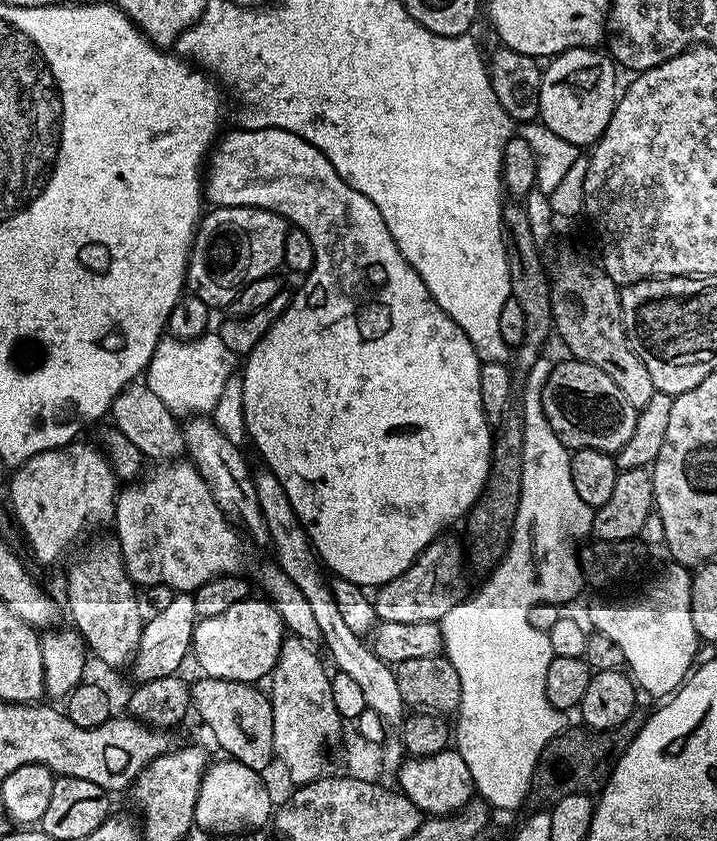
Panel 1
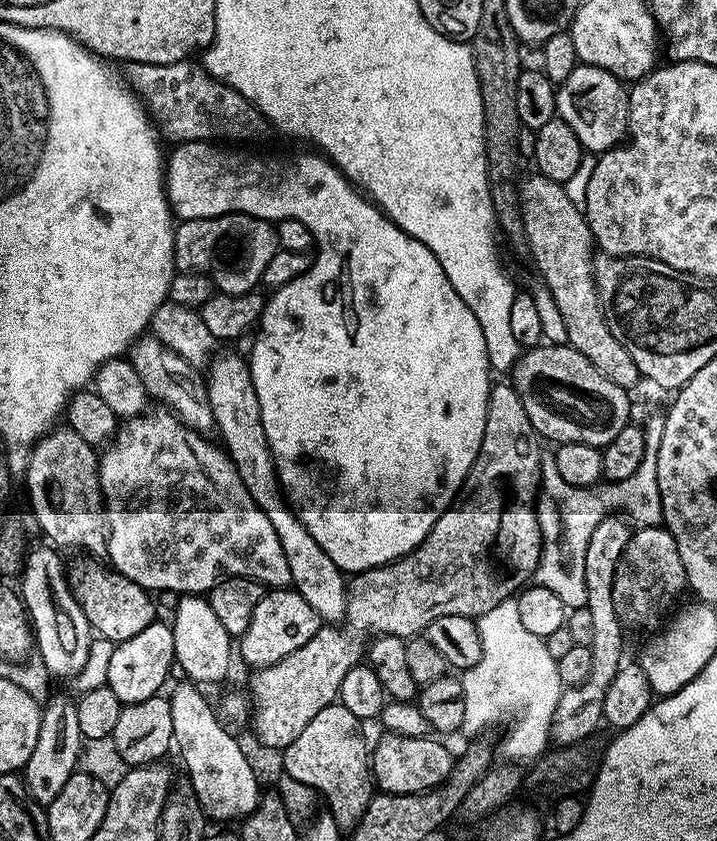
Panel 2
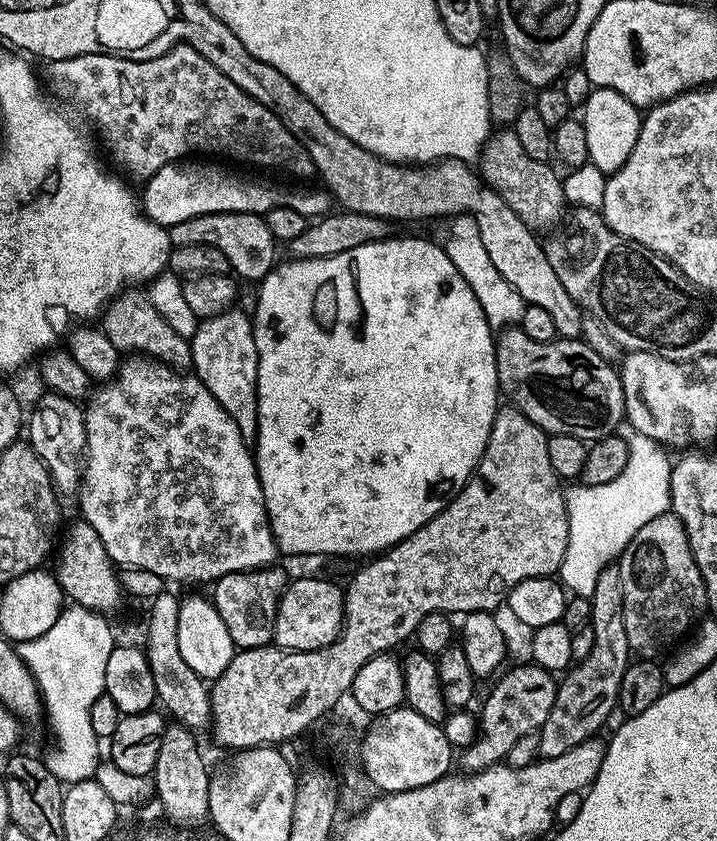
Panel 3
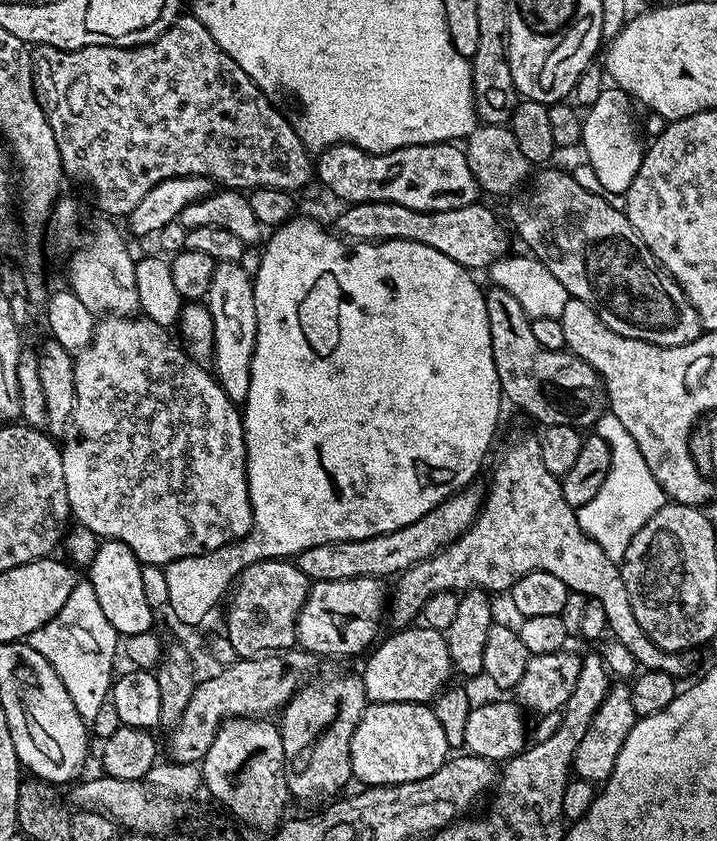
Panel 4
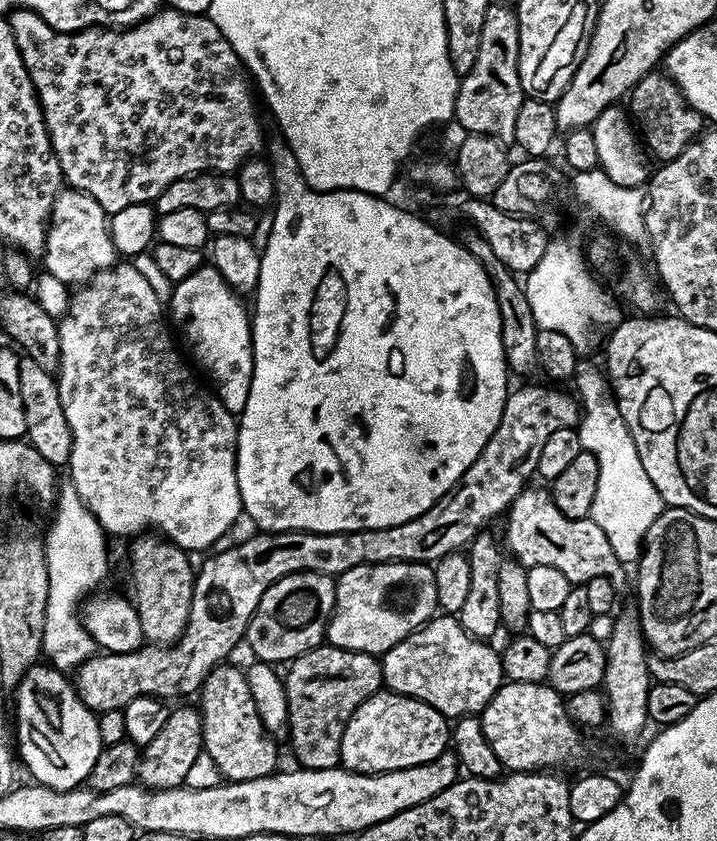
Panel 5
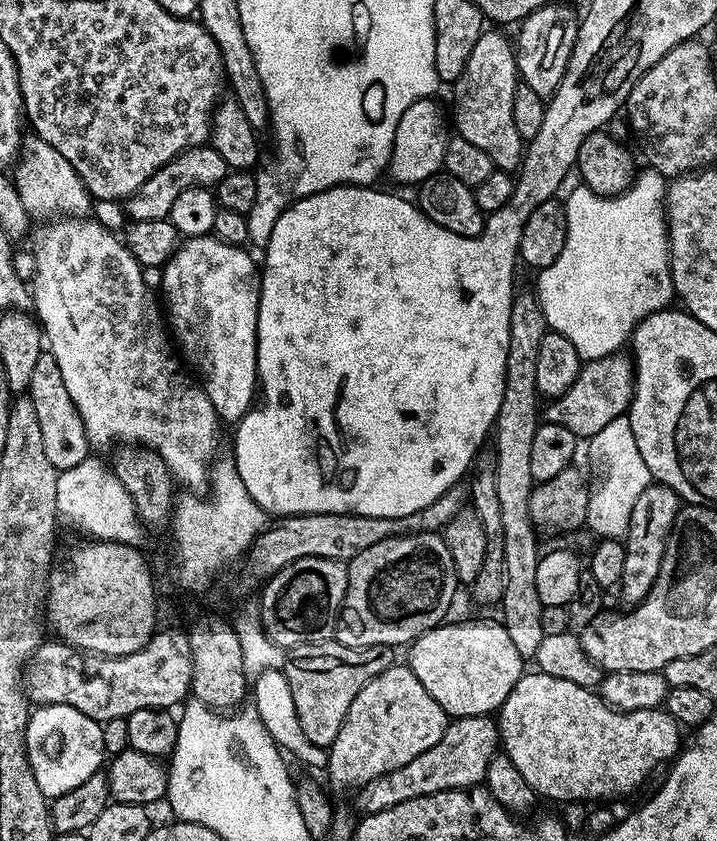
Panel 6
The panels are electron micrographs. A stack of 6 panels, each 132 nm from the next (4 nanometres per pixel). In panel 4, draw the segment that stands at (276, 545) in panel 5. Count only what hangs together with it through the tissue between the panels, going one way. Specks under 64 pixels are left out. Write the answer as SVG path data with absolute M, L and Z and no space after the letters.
M473 482L468 487L460 489L459 492L453 492L441 504L434 506L434 510L422 514L422 518L418 518L418 522L410 522L410 526L402 526L393 532L371 536L365 540L347 540L346 542L330 542L322 546L310 546L310 550L302 550L300 555L295 557L294 563L302 570L302 574L306 574L309 581L312 582L362 578L363 576L395 577L406 569L412 568L418 562L428 560L444 548L449 548L460 535L467 532L471 524L476 523L476 518L480 515L480 509L486 499L485 489L479 488L478 485L479 483Z

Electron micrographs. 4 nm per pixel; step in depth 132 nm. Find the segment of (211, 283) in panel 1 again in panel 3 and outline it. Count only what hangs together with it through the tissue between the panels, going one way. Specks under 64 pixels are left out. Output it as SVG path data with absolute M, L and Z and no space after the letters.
M202 212L199 216L186 218L186 222L178 222L169 228L168 237L173 248L214 246L214 250L222 250L222 254L226 254L228 259L229 269L241 281L263 280L265 274L272 271L278 260L276 257L278 242L270 234L270 226L266 226L263 215L254 212Z

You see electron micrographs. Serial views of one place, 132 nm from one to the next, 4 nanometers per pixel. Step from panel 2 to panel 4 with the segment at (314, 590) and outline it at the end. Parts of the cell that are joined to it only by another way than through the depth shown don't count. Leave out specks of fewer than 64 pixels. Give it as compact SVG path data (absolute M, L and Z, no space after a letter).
M243 263L217 264L206 297L206 307L214 322L214 354L210 364L222 390L237 406L243 405L248 398L250 366L258 334L258 314L254 310L254 276L244 267Z

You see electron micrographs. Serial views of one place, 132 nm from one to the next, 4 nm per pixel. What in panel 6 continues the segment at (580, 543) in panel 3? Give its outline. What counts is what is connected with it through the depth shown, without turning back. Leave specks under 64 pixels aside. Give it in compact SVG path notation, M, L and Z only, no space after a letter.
M625 414L589 437L588 454L591 462L604 474L600 484L591 491L587 507L587 529L598 534L601 539L621 539L627 535L631 511L642 491L652 483L649 467L638 451L633 427Z

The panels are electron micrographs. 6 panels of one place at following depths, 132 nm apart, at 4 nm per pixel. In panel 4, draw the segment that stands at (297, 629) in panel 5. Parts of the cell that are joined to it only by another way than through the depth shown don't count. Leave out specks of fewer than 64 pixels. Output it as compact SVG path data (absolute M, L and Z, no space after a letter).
M291 559L260 560L235 581L228 604L226 637L237 657L251 658L257 654L280 654L297 643L298 614L308 597L310 581Z

